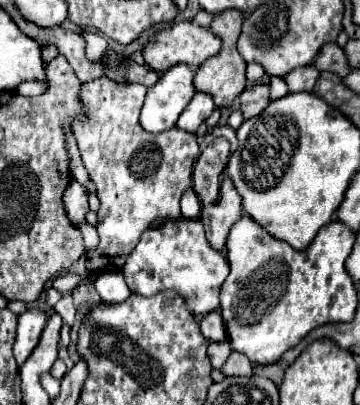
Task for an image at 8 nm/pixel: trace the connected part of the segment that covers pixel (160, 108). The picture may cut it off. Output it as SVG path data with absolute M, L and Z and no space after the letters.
M172 67L172 71L162 73L160 81L146 93L140 115L142 127L150 133L172 129L194 93L194 71L190 67Z

